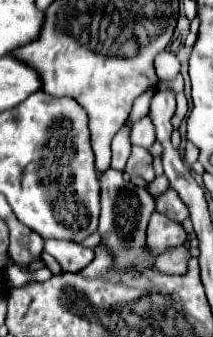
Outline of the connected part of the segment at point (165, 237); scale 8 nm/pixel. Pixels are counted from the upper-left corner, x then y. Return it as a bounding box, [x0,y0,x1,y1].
[148,212,186,252]

